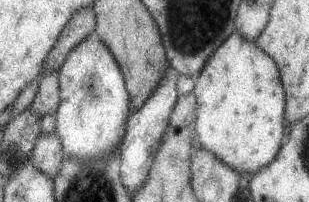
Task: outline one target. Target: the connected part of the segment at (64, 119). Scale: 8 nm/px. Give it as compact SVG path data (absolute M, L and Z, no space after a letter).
M92 34L82 39L59 67L60 105L56 111L57 122L55 132L60 136L66 156L80 159L97 158L112 153L116 146L122 145L122 137L127 128L127 121L132 113L131 99L126 89L122 70L108 49L108 46Z

